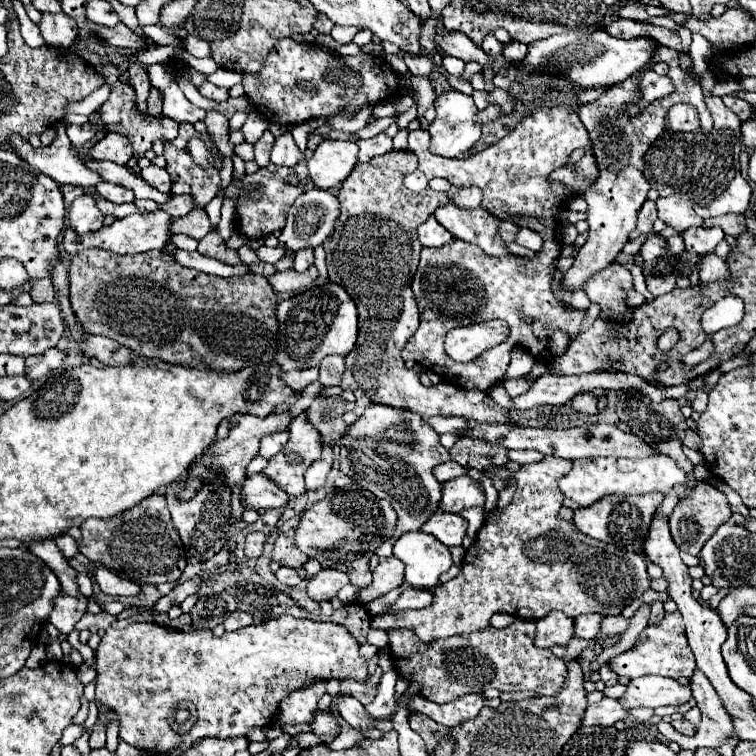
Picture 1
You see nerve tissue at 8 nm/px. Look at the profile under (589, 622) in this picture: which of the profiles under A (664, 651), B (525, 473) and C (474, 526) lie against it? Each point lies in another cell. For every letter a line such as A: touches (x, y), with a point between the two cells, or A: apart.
A: apart
B: touches (589, 613)
C: apart

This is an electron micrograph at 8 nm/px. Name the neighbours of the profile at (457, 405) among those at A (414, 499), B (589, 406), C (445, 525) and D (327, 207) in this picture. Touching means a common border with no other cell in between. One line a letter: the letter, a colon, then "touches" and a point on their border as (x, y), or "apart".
A: touches (381, 404)
B: apart
C: apart
D: touches (336, 218)

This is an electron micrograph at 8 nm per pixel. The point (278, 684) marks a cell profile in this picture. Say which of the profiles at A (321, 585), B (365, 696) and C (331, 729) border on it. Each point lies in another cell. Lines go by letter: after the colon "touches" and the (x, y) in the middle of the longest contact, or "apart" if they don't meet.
A: apart
B: touches (354, 679)
C: apart

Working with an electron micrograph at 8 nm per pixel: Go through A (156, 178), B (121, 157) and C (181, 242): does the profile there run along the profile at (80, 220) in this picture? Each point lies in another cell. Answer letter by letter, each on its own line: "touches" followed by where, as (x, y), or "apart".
A: apart
B: apart
C: apart

